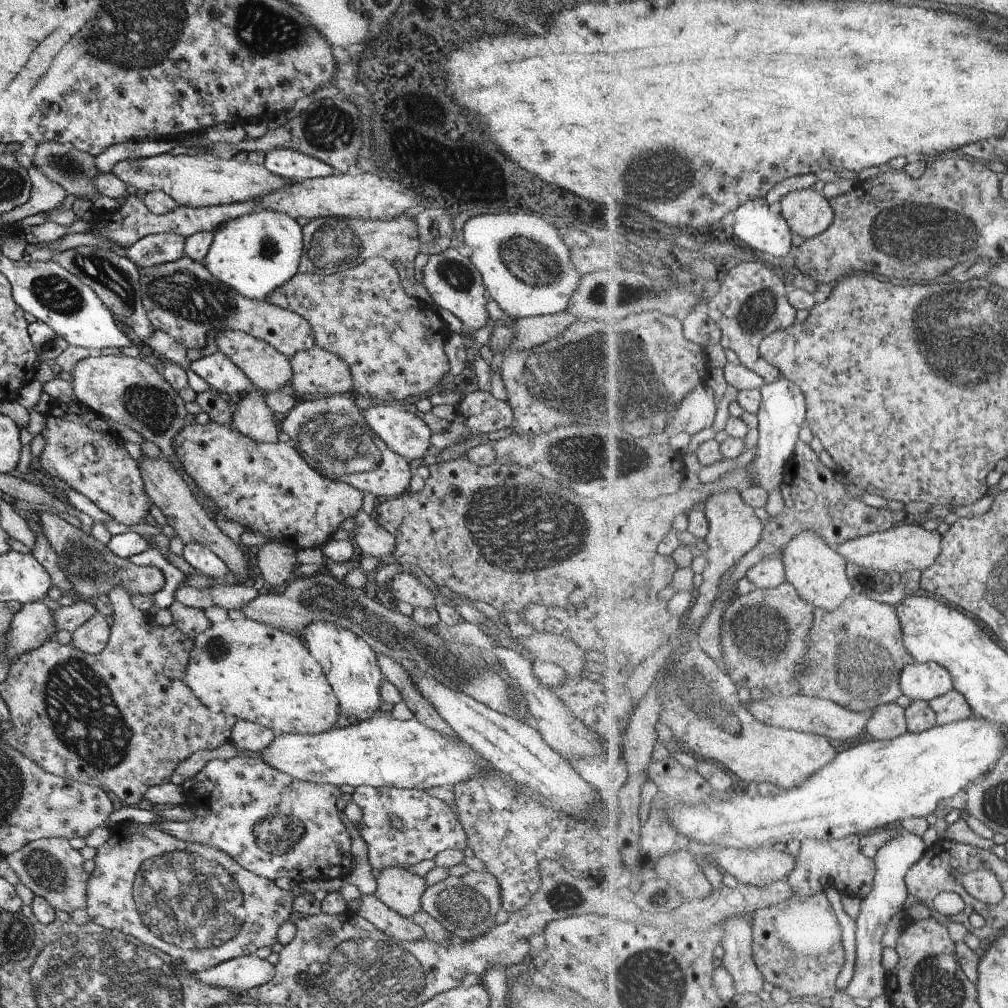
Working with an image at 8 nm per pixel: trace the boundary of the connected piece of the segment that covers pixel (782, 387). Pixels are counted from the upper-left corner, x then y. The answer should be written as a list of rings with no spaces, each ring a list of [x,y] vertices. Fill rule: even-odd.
[[[783,377],[765,384],[763,388],[759,388],[759,392],[761,392],[761,408],[756,414],[758,437],[755,454],[745,466],[745,472],[751,485],[762,486],[771,492],[780,490],[785,476],[785,466],[793,456],[799,430],[807,424],[807,402],[803,390]]]

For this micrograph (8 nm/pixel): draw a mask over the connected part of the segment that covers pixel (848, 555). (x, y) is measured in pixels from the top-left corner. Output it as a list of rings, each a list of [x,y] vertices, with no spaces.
[[[903,523],[887,532],[873,533],[847,541],[838,547],[837,551],[849,562],[897,576],[911,570],[923,572],[931,568],[942,554],[942,538],[943,535],[939,532],[925,530],[921,525]]]

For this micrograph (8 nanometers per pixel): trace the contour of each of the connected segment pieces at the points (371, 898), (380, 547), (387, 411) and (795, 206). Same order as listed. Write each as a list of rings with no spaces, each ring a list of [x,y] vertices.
[[[374,894],[365,895],[360,900],[355,913],[396,941],[411,943],[425,938],[424,930],[411,918],[402,917],[386,907]]]
[[[362,509],[353,518],[355,527],[352,540],[355,540],[360,556],[373,556],[382,563],[389,561],[396,548],[394,536],[371,520]]]
[[[363,404],[361,414],[366,425],[385,443],[385,446],[396,455],[402,456],[406,461],[422,457],[423,452],[431,444],[432,435],[429,433],[427,425],[415,414],[406,412],[403,408],[395,410],[385,404],[374,406]]]
[[[801,189],[781,198],[782,215],[793,232],[810,239],[824,233],[835,220],[835,209],[822,191]]]

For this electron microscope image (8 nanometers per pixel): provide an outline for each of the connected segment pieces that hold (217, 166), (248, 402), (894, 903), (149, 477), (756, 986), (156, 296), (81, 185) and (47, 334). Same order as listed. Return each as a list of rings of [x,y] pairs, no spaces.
[[[209,153],[194,156],[163,154],[124,160],[111,166],[110,172],[126,185],[134,186],[137,190],[145,190],[146,193],[150,191],[167,193],[177,207],[210,207],[246,203],[261,199],[265,195],[293,184],[287,179],[271,174],[263,165],[249,163],[249,161],[238,162],[231,155],[228,158],[219,158]]]
[[[257,389],[247,390],[245,397],[232,407],[230,424],[243,433],[243,436],[255,442],[277,441],[277,434],[281,430],[277,428],[272,410]]]
[[[901,828],[899,829],[899,836],[887,840],[874,857],[875,868],[877,868],[876,880],[873,880],[873,889],[870,896],[863,899],[860,904],[860,915],[857,919],[856,967],[846,988],[847,994],[850,994],[853,998],[865,998],[865,1000],[872,1001],[879,996],[883,996],[883,994],[886,995],[887,971],[881,964],[881,954],[883,954],[881,940],[887,932],[887,926],[889,926],[891,918],[903,911],[903,906],[909,898],[909,890],[907,890],[907,884],[905,884],[907,872],[911,870],[913,864],[917,864],[923,858],[923,854],[927,850],[927,844],[923,842],[921,836]]]
[[[142,454],[137,466],[144,484],[144,491],[151,504],[159,508],[166,518],[166,524],[172,526],[175,534],[181,538],[181,542],[184,545],[189,543],[203,545],[225,563],[228,571],[233,574],[233,580],[239,578],[238,581],[247,583],[246,564],[237,548],[238,545],[233,543],[227,536],[224,536],[215,526],[214,520],[207,517],[207,514],[187,489],[187,484],[177,475],[165,456],[149,458],[147,455]]]
[[[753,914],[732,916],[728,930],[735,932],[735,938],[727,938],[727,951],[719,966],[731,974],[737,994],[759,994],[765,988],[764,974],[759,970],[754,959],[754,931],[751,920]]]
[[[183,255],[170,263],[138,267],[140,301],[147,320],[154,329],[166,332],[182,347],[195,348],[209,352],[213,350],[211,337],[218,331],[243,331],[245,334],[264,340],[277,352],[290,359],[295,352],[304,351],[314,345],[314,332],[309,323],[298,314],[265,301],[256,301],[241,296],[238,292],[219,282],[200,262]]]
[[[45,141],[36,144],[37,148],[34,155],[30,158],[32,165],[51,180],[63,188],[65,194],[71,194],[74,198],[82,198],[87,200],[95,200],[99,196],[95,185],[94,178],[98,175],[98,168],[94,163],[94,156],[81,152],[71,144],[61,144],[55,141]]]
[[[44,322],[29,323],[26,328],[33,350],[38,356],[38,361],[54,360],[69,345],[66,340],[57,336]]]

